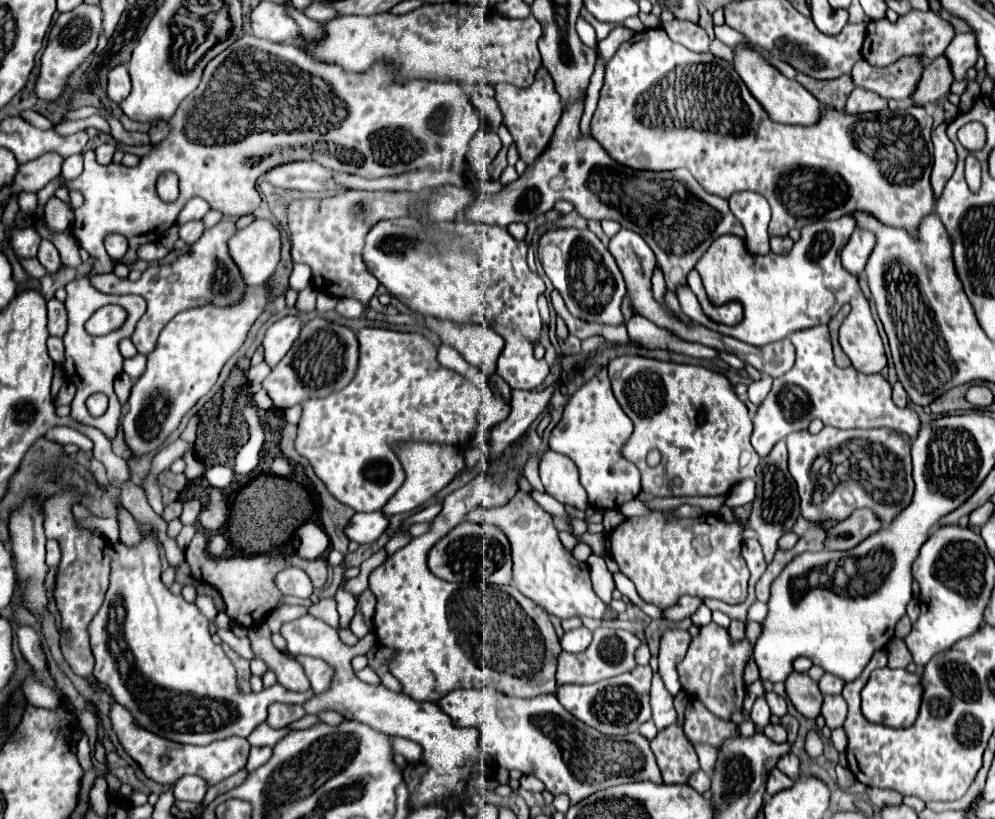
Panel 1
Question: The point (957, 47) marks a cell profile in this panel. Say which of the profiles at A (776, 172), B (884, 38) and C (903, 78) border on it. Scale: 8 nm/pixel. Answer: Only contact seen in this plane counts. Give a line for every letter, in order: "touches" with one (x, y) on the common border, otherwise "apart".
A: touches (950, 65)
B: touches (949, 43)
C: apart

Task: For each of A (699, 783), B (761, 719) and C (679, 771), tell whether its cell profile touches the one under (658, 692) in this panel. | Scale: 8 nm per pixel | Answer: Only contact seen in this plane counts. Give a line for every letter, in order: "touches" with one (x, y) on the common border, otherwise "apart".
A: apart
B: apart
C: touches (667, 727)

